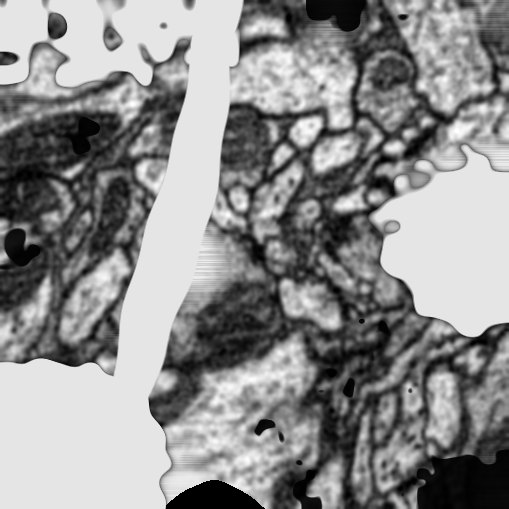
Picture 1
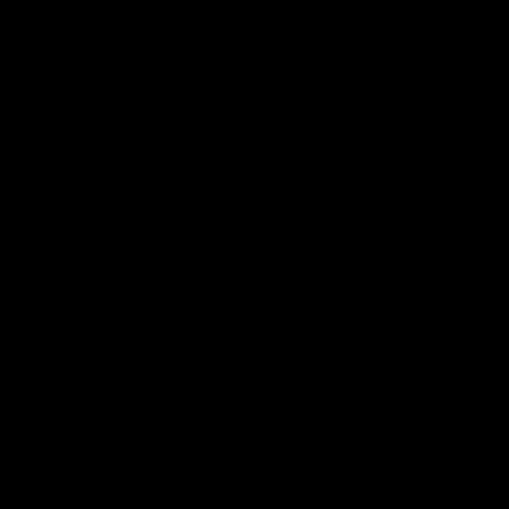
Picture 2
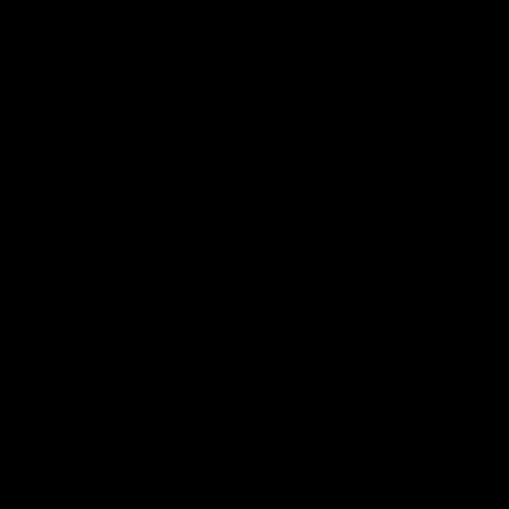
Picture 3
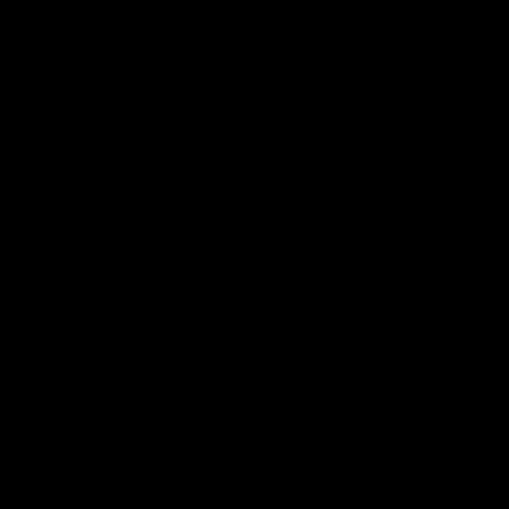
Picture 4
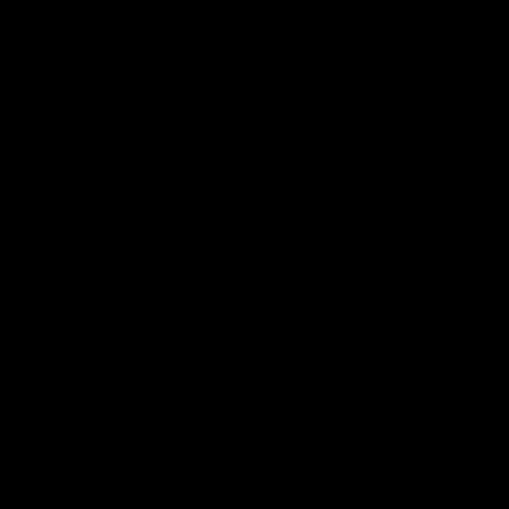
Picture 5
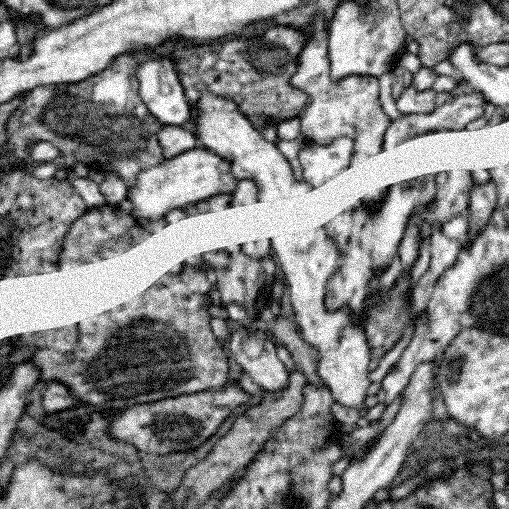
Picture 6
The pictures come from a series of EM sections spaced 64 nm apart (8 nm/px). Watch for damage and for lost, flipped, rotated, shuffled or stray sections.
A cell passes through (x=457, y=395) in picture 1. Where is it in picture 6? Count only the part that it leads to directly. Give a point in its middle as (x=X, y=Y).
(x=343, y=358)

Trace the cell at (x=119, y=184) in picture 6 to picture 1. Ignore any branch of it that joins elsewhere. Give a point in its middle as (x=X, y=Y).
(x=239, y=199)

